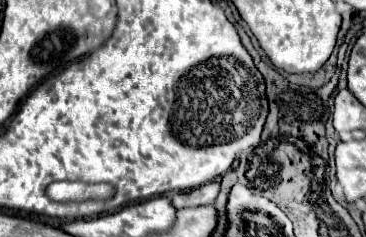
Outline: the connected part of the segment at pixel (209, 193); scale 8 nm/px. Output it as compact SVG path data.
M211 181L211 183L205 183L193 191L181 191L181 193L175 193L171 197L173 205L177 209L183 209L183 207L199 207L199 205L209 205L215 201L215 197L219 195L219 189L221 189L221 183L219 181Z

